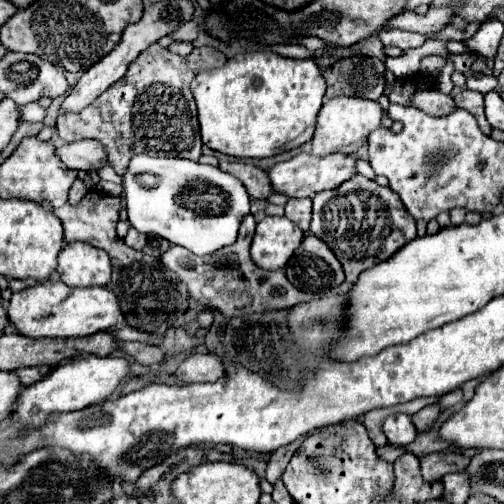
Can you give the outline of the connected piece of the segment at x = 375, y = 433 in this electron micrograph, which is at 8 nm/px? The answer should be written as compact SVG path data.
M386 408L386 410L370 410L370 412L364 416L364 426L366 426L366 430L368 430L368 436L370 436L370 440L372 440L376 446L386 446L386 444L388 444L384 432L382 432L382 422L384 422L390 414L394 414L392 408Z

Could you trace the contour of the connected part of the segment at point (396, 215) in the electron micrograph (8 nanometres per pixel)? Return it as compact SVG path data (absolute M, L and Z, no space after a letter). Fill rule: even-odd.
M352 176L336 190L324 190L314 196L314 214L310 232L318 236L340 260L346 284L356 284L358 276L394 256L404 244L416 238L416 222L402 200L388 188L366 176Z

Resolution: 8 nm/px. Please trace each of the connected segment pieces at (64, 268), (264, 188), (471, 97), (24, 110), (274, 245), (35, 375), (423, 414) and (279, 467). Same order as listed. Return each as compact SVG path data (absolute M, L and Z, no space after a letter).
M84 242L66 244L58 254L58 274L68 286L106 286L110 272L108 254Z
M222 160L218 164L220 170L236 176L244 188L248 190L248 194L252 198L266 198L270 192L272 192L272 184L270 184L270 178L266 174L266 170L258 168L258 166L252 166L252 164L244 164L244 162L226 162Z
M460 90L456 96L454 96L454 102L458 108L464 108L468 110L470 114L474 114L474 118L478 120L478 126L484 134L490 134L492 126L486 122L486 116L484 116L484 96L480 92L472 92L472 90Z
M36 102L26 104L20 108L20 120L22 122L42 122L46 116L46 110L40 108Z
M266 216L256 226L250 248L252 260L264 270L280 270L302 244L304 232L286 216Z
M34 366L34 368L18 368L14 372L20 376L20 382L24 386L30 386L30 384L42 380L42 376L46 376L50 372L50 368L48 366Z
M426 406L412 416L412 422L418 430L428 430L432 426L432 422L438 418L438 414L440 414L438 406Z
M308 435L301 436L292 442L292 444L280 447L271 454L270 460L267 464L268 468L266 469L265 477L272 485L274 485L276 480L281 477L288 462L294 455L294 452L300 447L300 444L302 444L306 436Z

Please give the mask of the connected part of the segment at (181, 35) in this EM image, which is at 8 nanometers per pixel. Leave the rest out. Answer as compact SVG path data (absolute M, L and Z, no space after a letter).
M188 22L188 24L182 24L176 32L172 32L172 40L180 40L180 42L192 42L196 38L198 30L196 30L196 24L194 22Z

